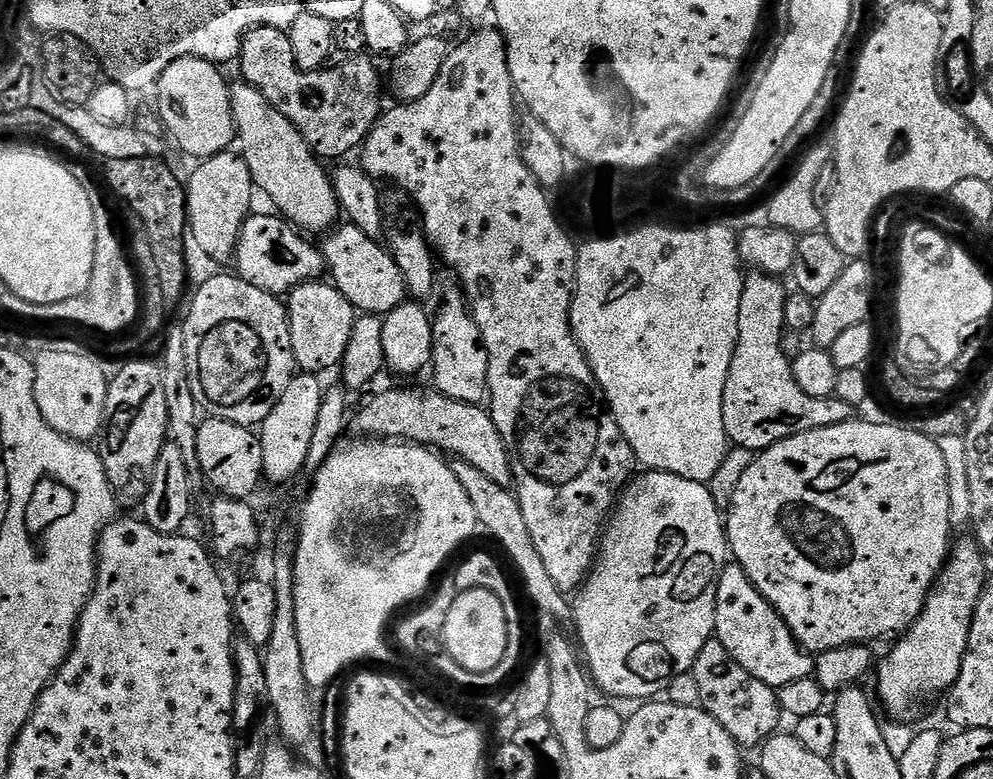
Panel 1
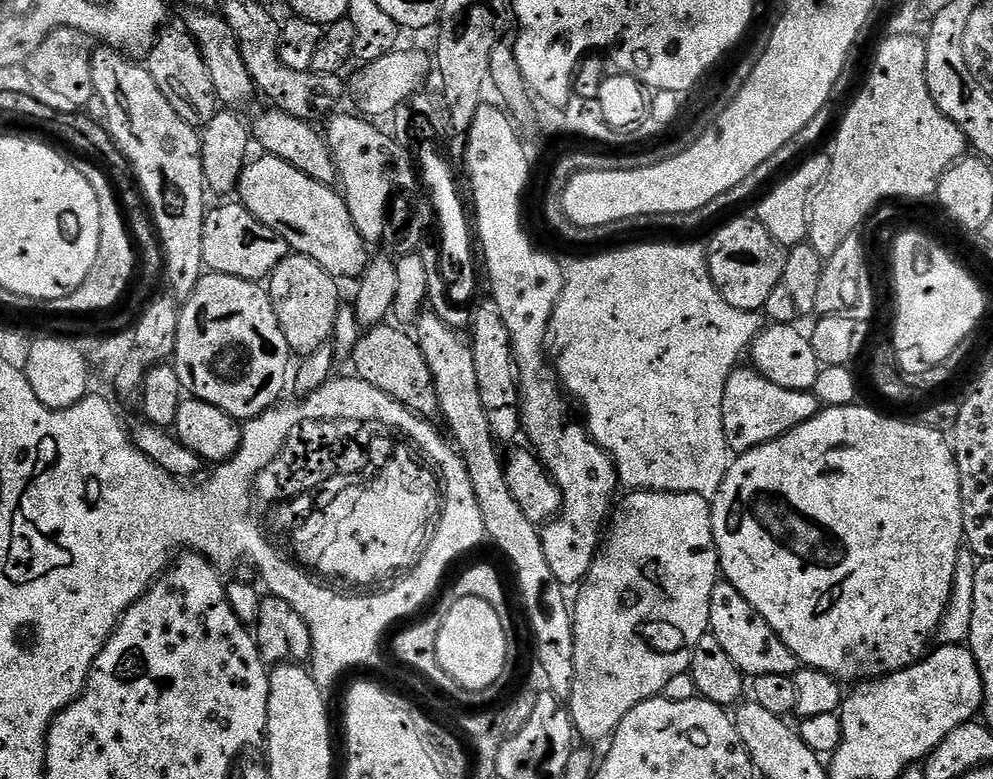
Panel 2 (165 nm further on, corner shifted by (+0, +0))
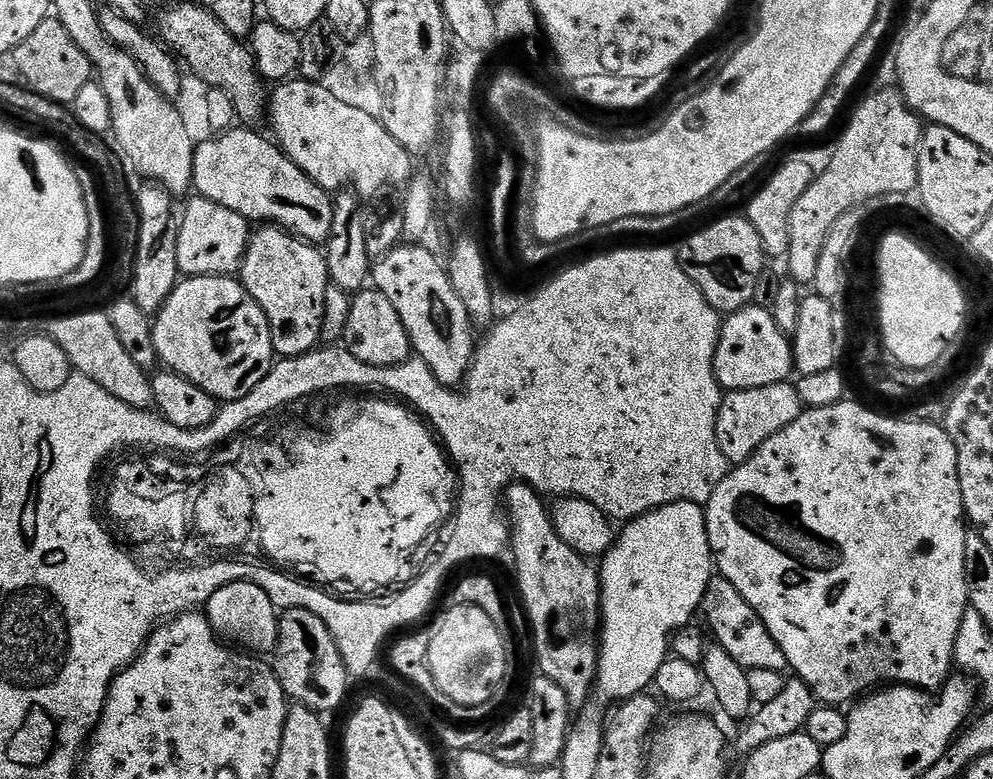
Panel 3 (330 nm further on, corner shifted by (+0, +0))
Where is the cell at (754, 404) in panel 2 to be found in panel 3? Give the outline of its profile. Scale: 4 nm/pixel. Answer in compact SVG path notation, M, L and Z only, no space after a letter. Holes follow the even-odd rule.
M785 382L774 386L758 386L750 390L728 392L720 401L720 413L716 419L716 437L720 452L735 466L744 463L778 430L790 426L802 411L800 395L795 383Z

